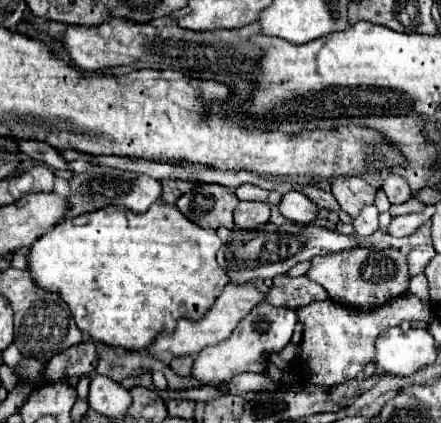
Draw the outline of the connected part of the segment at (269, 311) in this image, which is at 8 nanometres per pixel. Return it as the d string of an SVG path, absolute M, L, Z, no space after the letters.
M260 302L252 312L234 328L232 336L222 344L208 346L194 358L192 376L202 384L222 384L242 372L264 372L268 356L280 352L292 338L296 326L296 312L290 308L276 308L268 302Z

